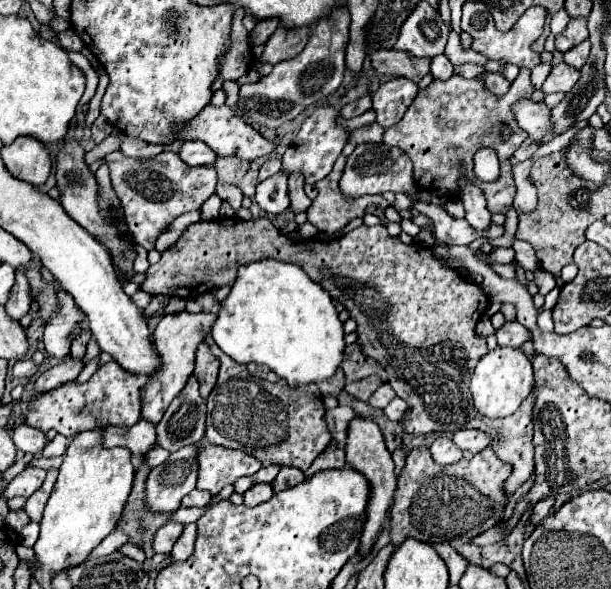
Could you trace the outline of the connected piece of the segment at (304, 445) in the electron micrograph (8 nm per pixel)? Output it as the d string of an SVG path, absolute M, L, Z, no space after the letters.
M211 337L205 341L211 345L213 355L221 361L219 381L207 397L209 421L205 421L205 441L239 449L259 459L261 465L279 463L305 471L333 439L325 423L325 407L319 387L313 385L303 387L303 391L291 391L283 379L277 383L255 379L247 373L245 365L235 363L219 351Z

